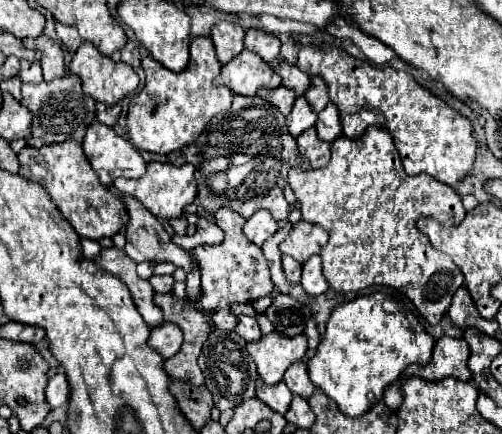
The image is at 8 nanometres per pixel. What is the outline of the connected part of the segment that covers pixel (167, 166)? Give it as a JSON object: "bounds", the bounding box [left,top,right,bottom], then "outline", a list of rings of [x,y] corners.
{"bounds":[115,161,197,219],"outline":[[[151,161],[147,163],[147,171],[139,179],[119,179],[115,181],[115,187],[119,193],[127,193],[141,201],[155,217],[159,219],[173,219],[181,217],[183,209],[195,201],[197,195],[197,185],[193,179],[195,167],[185,163],[185,165],[171,165],[171,163],[161,163],[161,161]]]}

